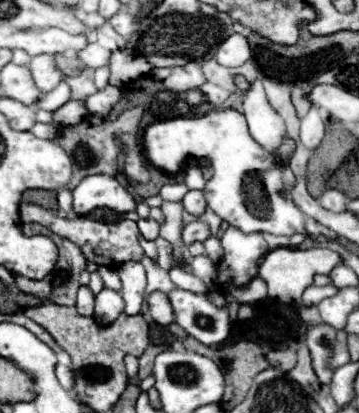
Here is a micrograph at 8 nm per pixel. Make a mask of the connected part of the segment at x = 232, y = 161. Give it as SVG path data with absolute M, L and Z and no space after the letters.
M234 109L210 111L204 117L176 117L168 121L152 123L144 133L146 155L154 167L166 173L178 173L188 157L208 159L214 175L204 187L210 209L220 215L228 225L242 229L244 233L272 233L292 237L304 231L304 215L292 201L282 199L284 177L278 163L268 155L248 133L248 125L242 113Z

